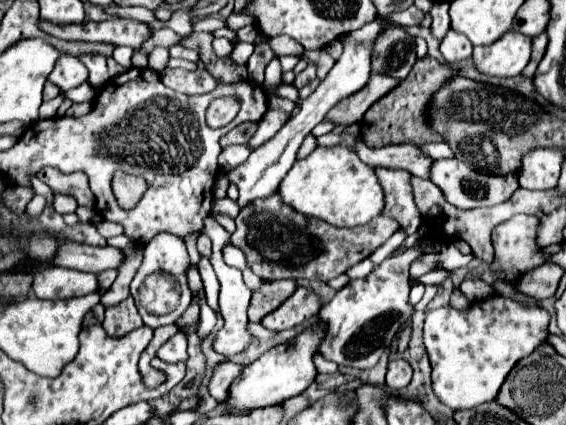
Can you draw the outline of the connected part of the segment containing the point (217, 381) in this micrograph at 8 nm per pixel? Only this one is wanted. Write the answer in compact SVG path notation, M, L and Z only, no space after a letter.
M221 362L219 366L215 366L213 378L209 382L209 394L217 400L217 402L225 402L227 400L227 392L233 384L233 380L243 372L243 364L235 364L235 362Z

